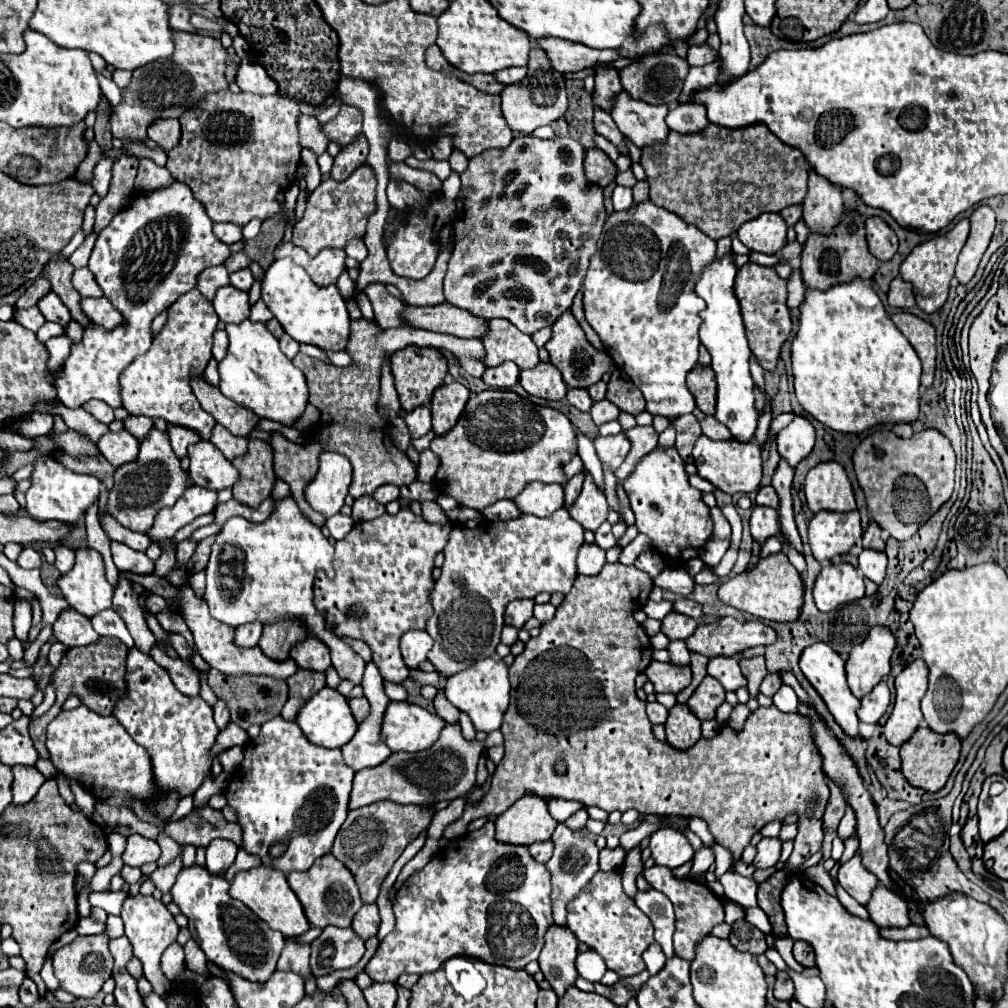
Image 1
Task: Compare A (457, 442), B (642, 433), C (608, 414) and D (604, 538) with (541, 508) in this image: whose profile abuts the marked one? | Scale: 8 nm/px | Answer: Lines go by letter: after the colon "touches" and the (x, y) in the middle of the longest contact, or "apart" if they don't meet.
A: touches (536, 480)
B: apart
C: apart
D: apart

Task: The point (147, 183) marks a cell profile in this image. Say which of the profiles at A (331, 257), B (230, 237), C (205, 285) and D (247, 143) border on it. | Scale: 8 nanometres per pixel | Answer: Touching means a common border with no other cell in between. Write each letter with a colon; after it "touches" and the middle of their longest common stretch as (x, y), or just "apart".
A: apart
B: apart
C: apart
D: touches (170, 172)

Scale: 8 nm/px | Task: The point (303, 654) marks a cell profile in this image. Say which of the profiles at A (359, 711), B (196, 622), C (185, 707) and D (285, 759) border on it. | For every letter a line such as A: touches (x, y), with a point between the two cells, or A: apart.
A: apart
B: touches (294, 660)
C: apart
D: apart

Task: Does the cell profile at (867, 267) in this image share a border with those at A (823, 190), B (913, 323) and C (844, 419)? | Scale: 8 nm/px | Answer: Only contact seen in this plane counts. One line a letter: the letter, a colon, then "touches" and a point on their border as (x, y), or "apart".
A: touches (832, 227)
B: apart
C: touches (837, 284)

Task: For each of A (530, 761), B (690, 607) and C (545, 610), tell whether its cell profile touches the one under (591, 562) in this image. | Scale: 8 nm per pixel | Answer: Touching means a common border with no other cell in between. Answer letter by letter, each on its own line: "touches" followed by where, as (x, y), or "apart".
A: touches (593, 574)
B: apart
C: apart

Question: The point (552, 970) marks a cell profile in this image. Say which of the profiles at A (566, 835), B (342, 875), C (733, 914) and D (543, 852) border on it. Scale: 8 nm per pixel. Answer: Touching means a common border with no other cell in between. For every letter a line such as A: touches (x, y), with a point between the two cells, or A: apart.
A: touches (559, 924)
B: apart
C: apart
D: apart

